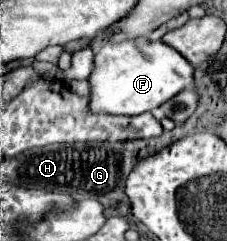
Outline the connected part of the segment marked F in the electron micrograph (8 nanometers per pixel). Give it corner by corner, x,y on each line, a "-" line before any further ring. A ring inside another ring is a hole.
143,37
131,41
109,41
95,55
95,69
91,75
91,111
111,115
141,115
151,111
177,93
193,85
193,65
185,57
165,45
163,41
147,41

